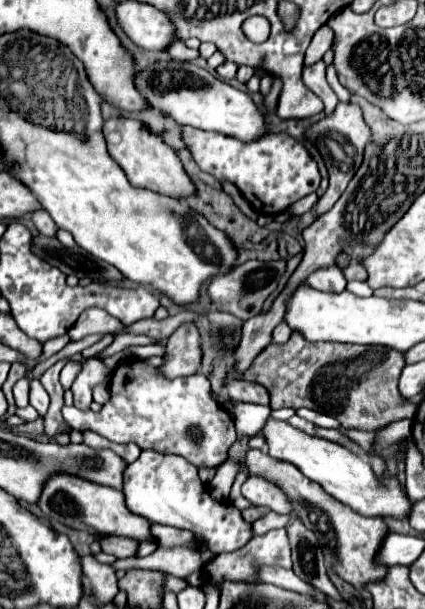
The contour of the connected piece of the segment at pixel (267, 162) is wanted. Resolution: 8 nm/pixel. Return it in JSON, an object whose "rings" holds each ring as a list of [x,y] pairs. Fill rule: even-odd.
{"rings":[[[185,126],[183,138],[201,170],[213,174],[217,180],[233,182],[259,214],[285,212],[293,202],[319,188],[321,176],[317,162],[311,158],[309,150],[289,134],[271,132],[265,134],[265,138],[257,138],[257,142],[247,144],[225,134]]]}

